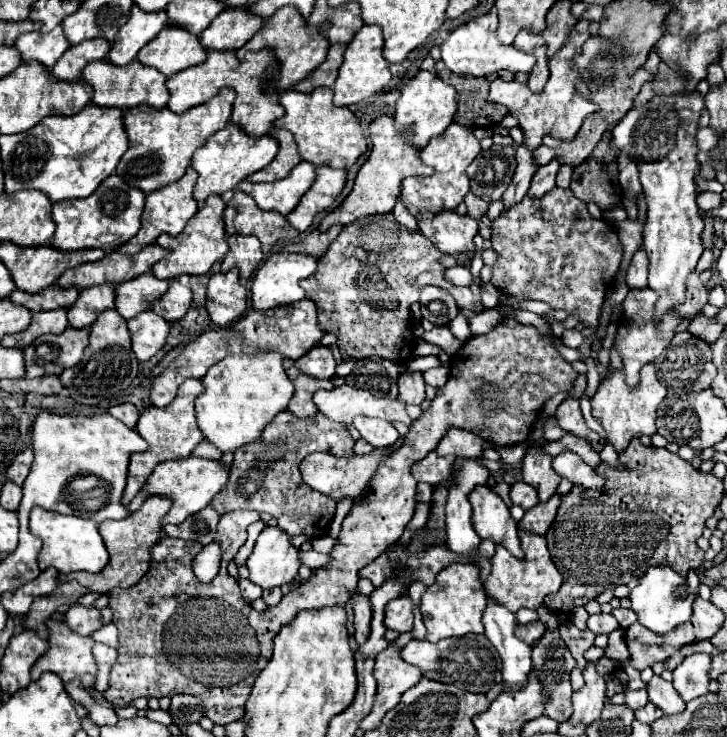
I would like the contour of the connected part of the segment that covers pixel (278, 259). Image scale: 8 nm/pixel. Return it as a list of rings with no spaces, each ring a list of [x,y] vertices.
[[[275,253],[269,257],[269,261],[265,261],[253,281],[251,281],[251,307],[255,311],[267,311],[279,305],[289,305],[289,303],[297,303],[301,299],[305,299],[305,291],[299,285],[301,279],[309,277],[313,271],[317,269],[317,257],[311,255],[301,255],[301,253]]]

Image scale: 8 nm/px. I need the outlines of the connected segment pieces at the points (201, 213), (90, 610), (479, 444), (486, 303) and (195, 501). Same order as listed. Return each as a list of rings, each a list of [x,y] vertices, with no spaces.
[[[209,197],[209,201],[205,201],[205,205],[201,205],[201,209],[195,213],[193,219],[189,219],[189,225],[185,225],[185,229],[173,237],[173,235],[161,235],[157,239],[157,243],[165,249],[169,249],[167,257],[161,259],[157,265],[153,265],[153,275],[157,279],[175,279],[177,275],[203,275],[207,273],[213,263],[223,257],[229,251],[229,245],[225,241],[225,225],[223,225],[223,211],[225,211],[225,203],[221,197]]]
[[[73,605],[65,613],[63,623],[69,625],[69,629],[75,629],[75,633],[79,633],[79,635],[91,635],[93,631],[97,631],[101,627],[101,617],[95,607]]]
[[[451,427],[445,437],[439,441],[437,455],[451,455],[451,457],[479,457],[483,453],[483,439],[471,431],[463,431]]]
[[[483,285],[483,289],[481,289],[481,299],[483,299],[483,307],[485,307],[485,309],[497,309],[497,305],[499,305],[497,289],[495,289],[493,285]]]
[[[185,457],[177,461],[163,461],[153,469],[145,483],[145,493],[147,495],[157,495],[157,497],[167,497],[173,501],[171,511],[163,517],[163,525],[179,525],[185,521],[185,517],[199,513],[209,505],[209,501],[223,489],[227,483],[229,469],[221,465],[219,461],[207,461],[207,459],[197,459],[197,457]]]

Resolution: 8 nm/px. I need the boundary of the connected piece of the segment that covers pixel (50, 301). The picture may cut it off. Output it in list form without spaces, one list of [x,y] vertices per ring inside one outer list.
[[[51,285],[49,289],[43,289],[41,293],[25,293],[21,289],[15,289],[11,293],[11,301],[27,307],[29,311],[51,311],[57,307],[71,307],[79,295],[79,289],[61,289],[59,285]]]

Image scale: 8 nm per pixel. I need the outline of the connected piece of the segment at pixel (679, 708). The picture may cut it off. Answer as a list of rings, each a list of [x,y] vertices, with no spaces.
[[[653,675],[649,681],[649,701],[663,709],[665,715],[677,715],[685,711],[685,701],[681,701],[675,687],[659,675]]]

